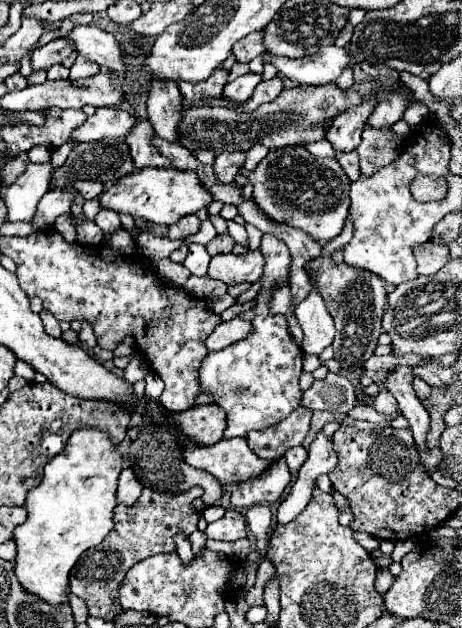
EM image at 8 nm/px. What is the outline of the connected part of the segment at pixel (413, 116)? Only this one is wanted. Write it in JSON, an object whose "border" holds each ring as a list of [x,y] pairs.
{"border":[[[409,106],[405,112],[403,112],[403,120],[411,126],[411,128],[417,128],[421,126],[425,120],[427,120],[427,106]]]}

